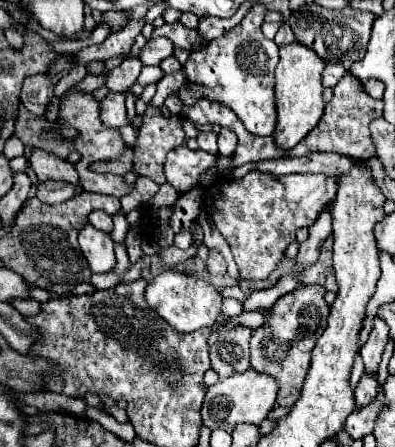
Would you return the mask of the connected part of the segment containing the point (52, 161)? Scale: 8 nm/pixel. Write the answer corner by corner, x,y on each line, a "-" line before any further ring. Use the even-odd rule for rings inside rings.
33,147
29,161
31,161
31,167
37,173
39,181
55,179
55,181
67,181
67,183
79,185
79,177
77,177
77,171
75,171
73,163
63,161
53,153
47,153
43,149

